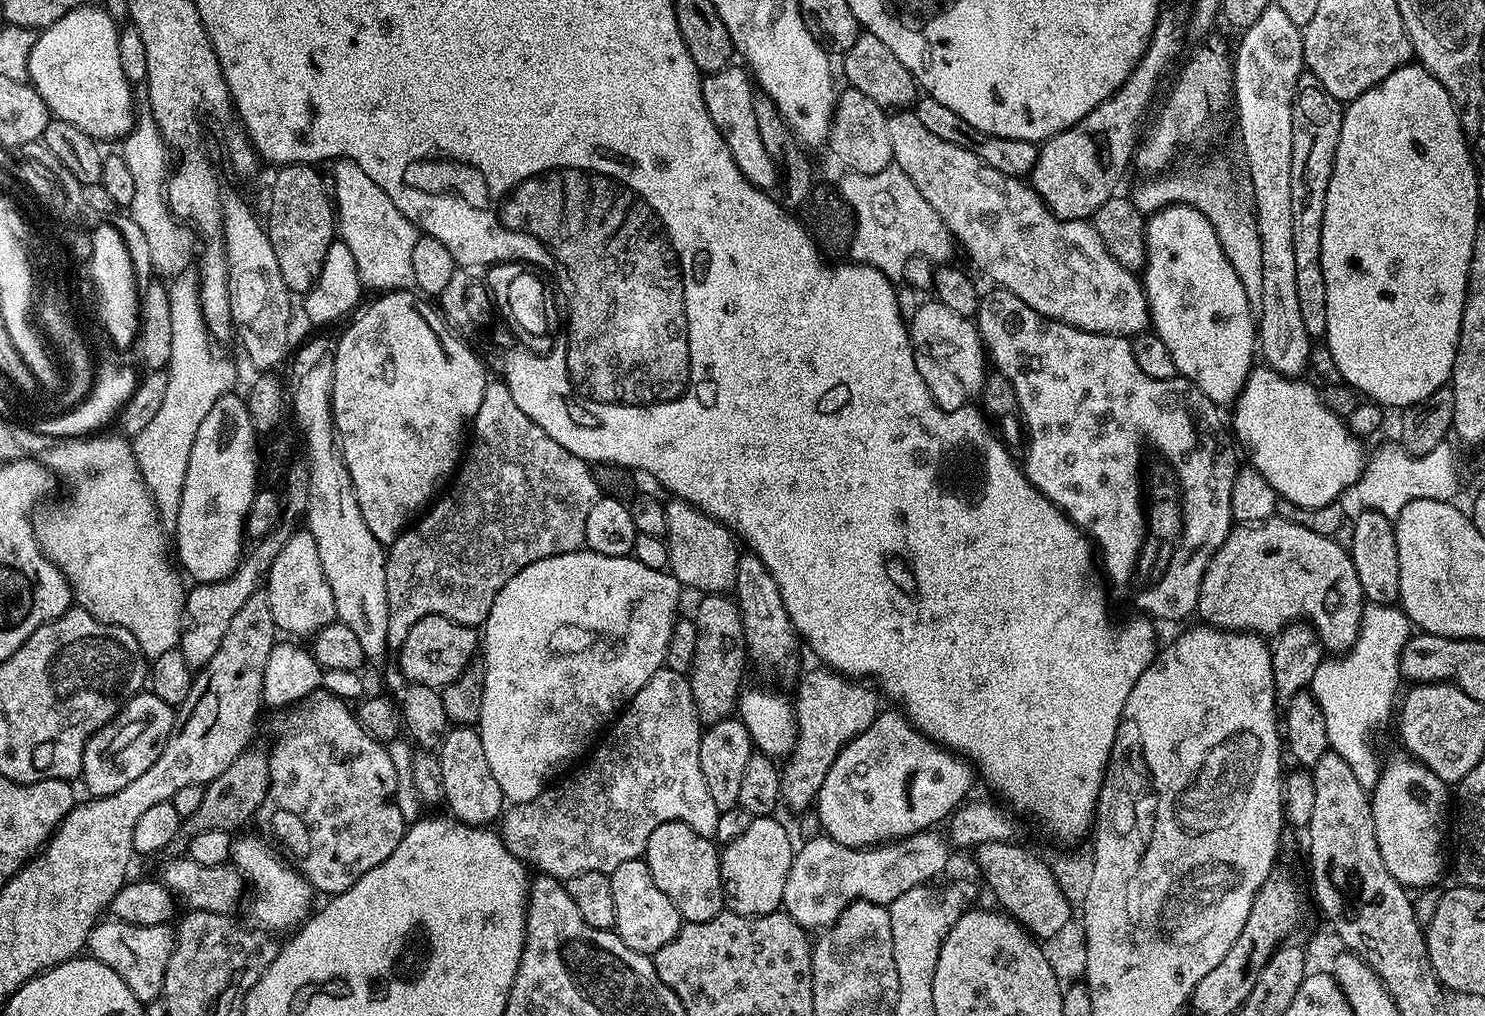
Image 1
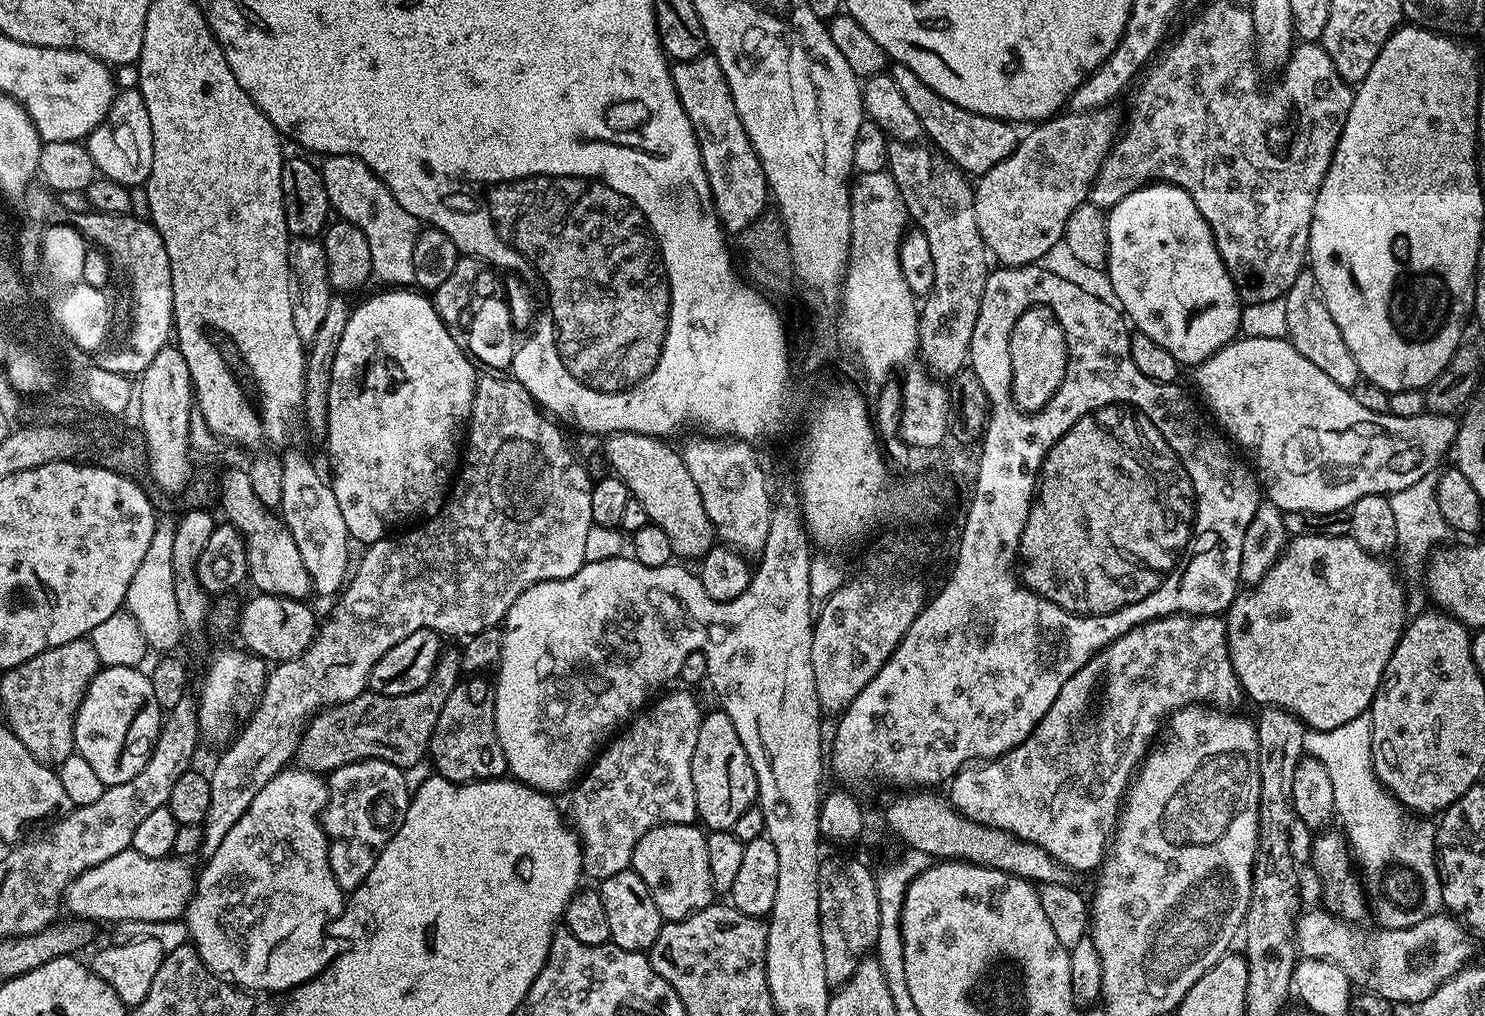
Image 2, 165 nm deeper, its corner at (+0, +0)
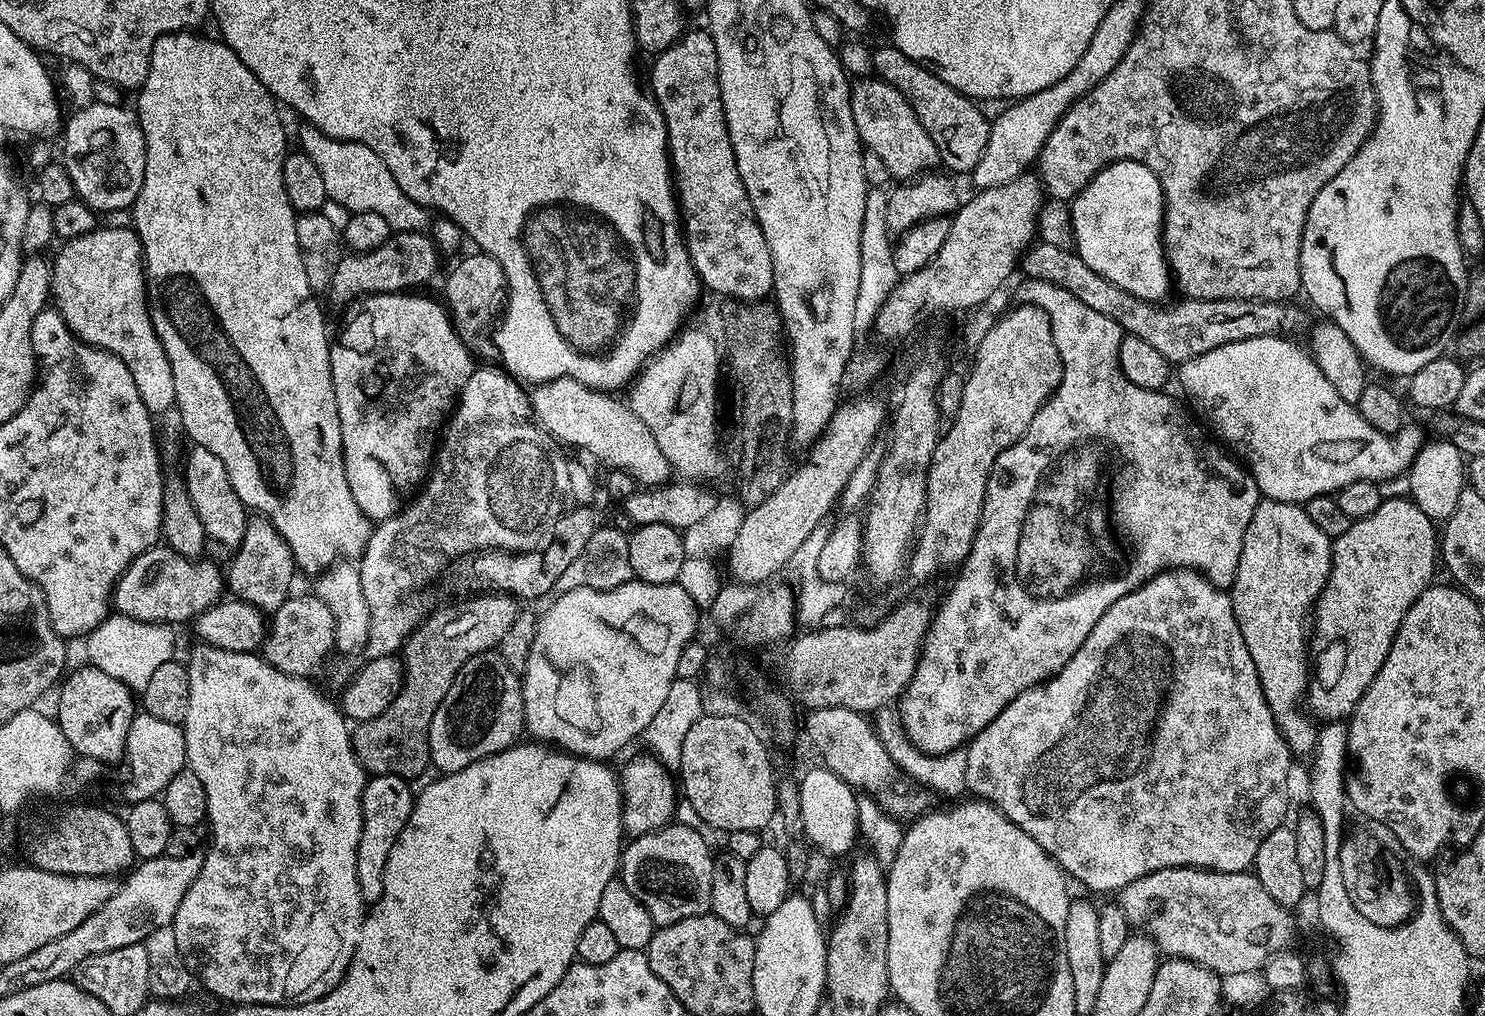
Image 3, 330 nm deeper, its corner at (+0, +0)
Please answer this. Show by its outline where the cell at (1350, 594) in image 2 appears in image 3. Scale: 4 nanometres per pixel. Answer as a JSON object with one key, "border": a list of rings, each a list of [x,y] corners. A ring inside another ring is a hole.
{"border":[[[1410,498],[1385,499],[1378,506],[1378,510],[1374,510],[1374,514],[1370,514],[1361,520],[1353,520],[1350,530],[1346,530],[1346,534],[1333,539],[1332,569],[1320,599],[1314,605],[1314,635],[1310,640],[1310,648],[1314,653],[1314,675],[1311,677],[1306,693],[1306,708],[1313,717],[1324,722],[1340,722],[1351,717],[1352,711],[1356,709],[1358,702],[1362,698],[1362,694],[1366,694],[1370,682],[1374,682],[1378,670],[1382,670],[1382,662],[1386,662],[1386,654],[1390,654],[1390,646],[1398,634],[1398,626],[1402,626],[1402,618],[1406,618],[1406,610],[1410,610],[1412,603],[1433,583],[1434,577],[1432,575],[1436,572],[1436,564],[1438,568],[1437,525],[1429,516],[1422,514],[1422,510]]]}

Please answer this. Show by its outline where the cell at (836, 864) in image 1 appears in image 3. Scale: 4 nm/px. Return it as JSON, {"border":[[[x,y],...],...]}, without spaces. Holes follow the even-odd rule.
{"border":[[[1170,568],[1159,572],[1157,576],[1150,578],[1130,594],[1118,598],[1118,602],[1114,602],[1114,606],[1110,606],[1110,610],[1106,610],[1106,614],[1102,614],[1102,618],[1098,618],[1098,626],[1094,626],[1094,630],[1090,630],[1086,642],[1082,642],[1082,646],[1074,654],[1074,658],[1070,658],[1070,662],[1066,662],[1066,666],[1062,666],[1062,670],[1058,670],[1048,677],[1044,683],[1035,684],[1022,694],[1018,694],[1018,698],[1014,698],[1014,702],[1006,705],[1002,714],[998,714],[998,718],[994,718],[994,722],[990,722],[990,726],[986,726],[973,740],[968,741],[966,745],[966,782],[968,783],[967,791],[973,797],[993,804],[995,808],[1002,810],[1002,814],[1006,814],[1006,818],[1010,818],[1010,822],[1014,822],[1014,826],[1026,830],[1026,834],[1030,834],[1030,838],[1034,838],[1034,842],[1038,842],[1038,846],[1045,848],[1073,881],[1076,879],[1078,883],[1085,884],[1092,892],[1116,894],[1120,889],[1130,886],[1130,882],[1134,882],[1146,874],[1154,874],[1154,870],[1162,870],[1163,868],[1203,868],[1213,872],[1249,871],[1256,863],[1258,846],[1262,846],[1266,834],[1270,834],[1287,821],[1284,819],[1288,816],[1288,807],[1291,806],[1292,799],[1296,796],[1296,776],[1292,773],[1292,760],[1294,761],[1294,753],[1288,749],[1288,743],[1284,741],[1284,735],[1276,725],[1274,714],[1270,710],[1270,706],[1262,694],[1262,686],[1258,682],[1258,670],[1254,666],[1254,658],[1250,658],[1250,650],[1246,650],[1242,630],[1238,630],[1238,622],[1234,618],[1234,610],[1232,609],[1231,595],[1223,588],[1215,588],[1201,572],[1193,572],[1190,568]]]}

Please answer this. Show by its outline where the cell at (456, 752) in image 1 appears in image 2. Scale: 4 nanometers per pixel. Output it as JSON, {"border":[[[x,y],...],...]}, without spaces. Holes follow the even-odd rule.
{"border":[[[472,674],[454,686],[450,698],[446,698],[446,706],[442,706],[442,714],[438,714],[438,722],[430,738],[428,751],[433,769],[455,784],[470,784],[473,780],[498,780],[508,772],[506,754],[502,754],[502,742],[498,742],[498,730],[494,726],[496,690],[491,679],[484,679],[488,678]]]}

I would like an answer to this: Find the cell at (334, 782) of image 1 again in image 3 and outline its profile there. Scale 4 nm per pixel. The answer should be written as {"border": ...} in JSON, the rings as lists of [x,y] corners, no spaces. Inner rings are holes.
{"border":[[[372,776],[365,783],[362,802],[362,838],[358,842],[356,865],[358,866],[358,890],[362,894],[365,905],[371,906],[382,898],[384,889],[384,871],[386,858],[390,858],[390,850],[394,850],[394,842],[398,842],[398,834],[406,826],[412,813],[414,793],[411,783],[401,776]]]}

